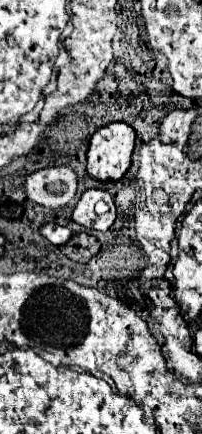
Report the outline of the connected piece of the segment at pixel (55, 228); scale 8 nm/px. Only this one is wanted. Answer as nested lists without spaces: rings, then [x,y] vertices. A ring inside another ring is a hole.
[[[45,223],[45,225],[41,225],[39,233],[41,233],[47,241],[51,241],[53,245],[63,245],[63,243],[67,243],[69,237],[73,235],[71,229],[63,227],[63,225],[57,225],[57,223]]]

